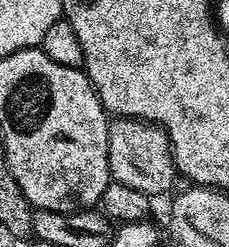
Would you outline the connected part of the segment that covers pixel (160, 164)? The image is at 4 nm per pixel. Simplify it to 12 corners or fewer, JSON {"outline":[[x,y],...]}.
{"outline":[[134,117],[108,127],[109,176],[158,197],[176,175],[168,134]]}

